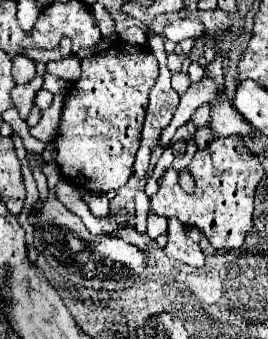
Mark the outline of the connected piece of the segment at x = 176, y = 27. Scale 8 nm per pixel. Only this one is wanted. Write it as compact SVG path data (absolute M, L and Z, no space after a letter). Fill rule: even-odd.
M180 18L166 24L164 36L172 42L180 42L184 38L200 38L204 34L204 24L194 18Z

